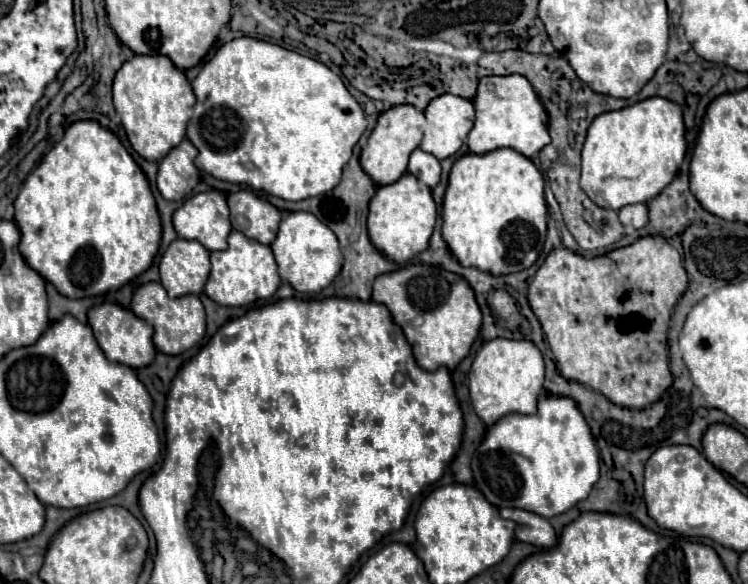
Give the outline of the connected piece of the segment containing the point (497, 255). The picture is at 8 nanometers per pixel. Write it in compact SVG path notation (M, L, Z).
M495 149L485 155L465 153L449 173L447 191L443 197L443 237L451 253L461 265L473 265L489 273L517 273L531 267L545 243L547 235L547 203L543 195L543 175L531 159L521 157L515 149Z

